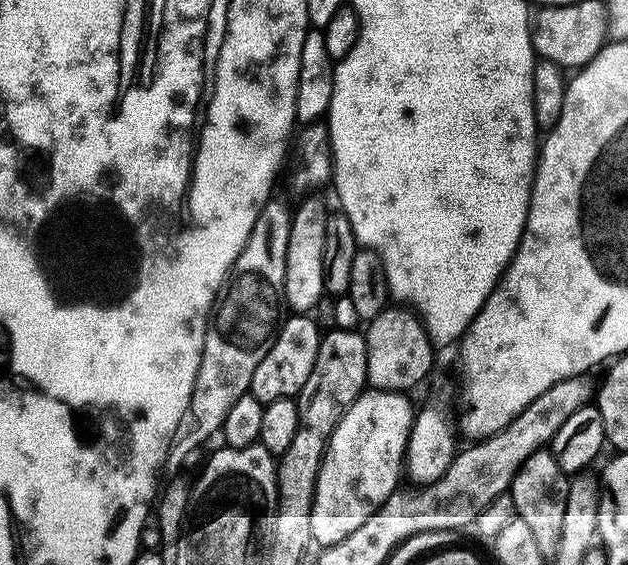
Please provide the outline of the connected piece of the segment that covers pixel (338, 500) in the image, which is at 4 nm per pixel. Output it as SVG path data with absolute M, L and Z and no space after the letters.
M368 389L341 416L327 440L312 508L312 539L326 548L345 540L392 497L404 469L413 409L406 393Z

